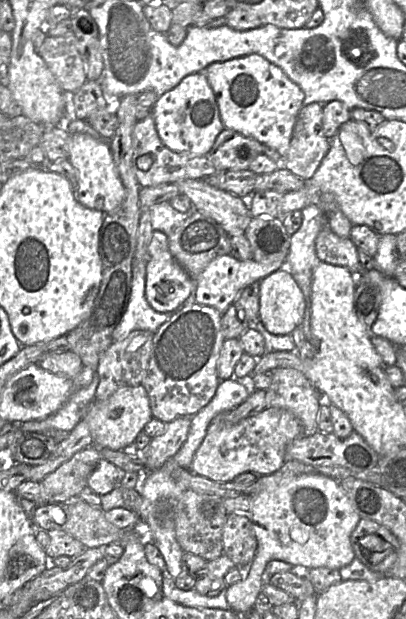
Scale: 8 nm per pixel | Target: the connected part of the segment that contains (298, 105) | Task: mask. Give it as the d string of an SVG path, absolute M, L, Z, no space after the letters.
M250 54L224 62L214 62L205 69L204 74L215 94L224 128L234 130L247 138L255 139L263 145L272 147L282 158L285 158L298 114L304 106L303 90L281 68L258 54Z

